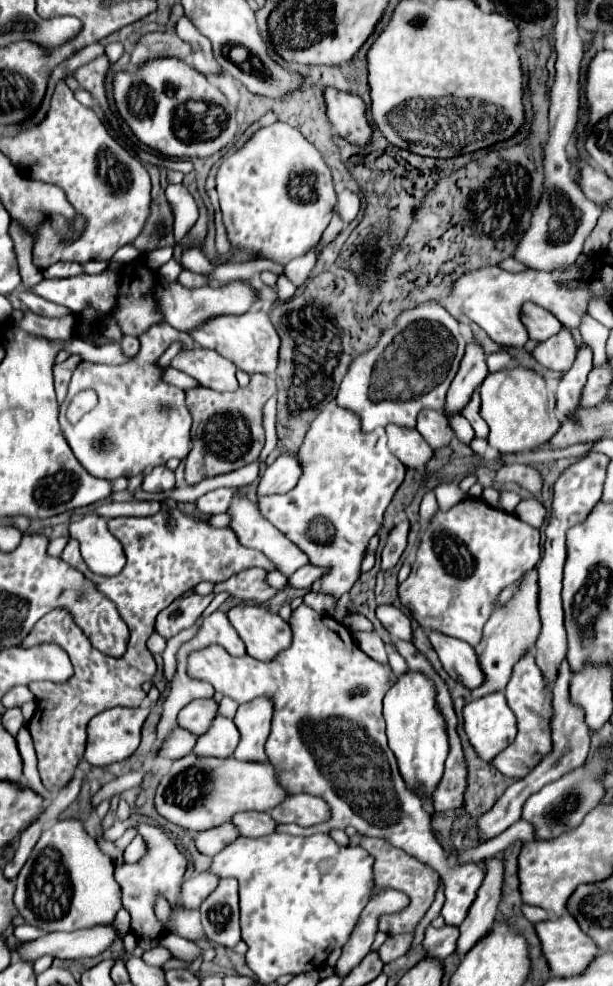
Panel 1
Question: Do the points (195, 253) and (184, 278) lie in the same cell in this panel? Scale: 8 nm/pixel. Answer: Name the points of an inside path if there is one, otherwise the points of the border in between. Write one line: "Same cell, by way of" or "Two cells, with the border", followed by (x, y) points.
Two cells, with the border (185, 269), (190, 269), (191, 271), (204, 275), (208, 278)

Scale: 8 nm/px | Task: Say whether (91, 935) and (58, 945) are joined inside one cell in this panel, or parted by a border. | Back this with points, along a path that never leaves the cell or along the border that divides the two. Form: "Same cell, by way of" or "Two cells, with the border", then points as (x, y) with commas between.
Same cell, by way of (74, 945)

